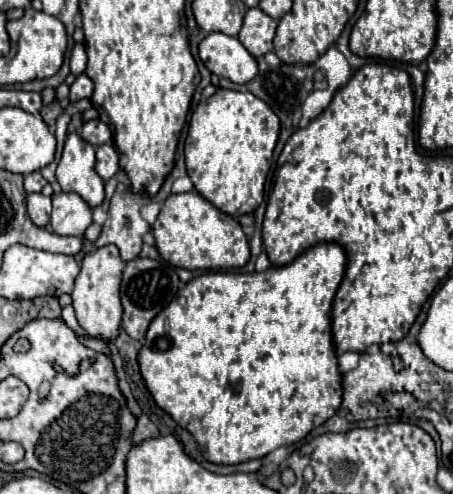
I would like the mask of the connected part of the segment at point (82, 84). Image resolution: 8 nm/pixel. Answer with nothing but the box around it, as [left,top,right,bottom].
[69,73,93,103]

